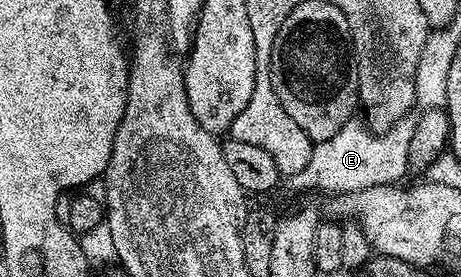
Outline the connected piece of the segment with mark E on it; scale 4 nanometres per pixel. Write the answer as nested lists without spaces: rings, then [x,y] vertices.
[[[353,119],[333,135],[333,139],[316,141],[311,146],[309,163],[299,174],[289,177],[295,189],[324,189],[327,193],[346,195],[378,185],[393,185],[402,182],[409,173],[408,155],[410,139],[407,135],[398,137],[392,131],[376,135],[362,120]]]

